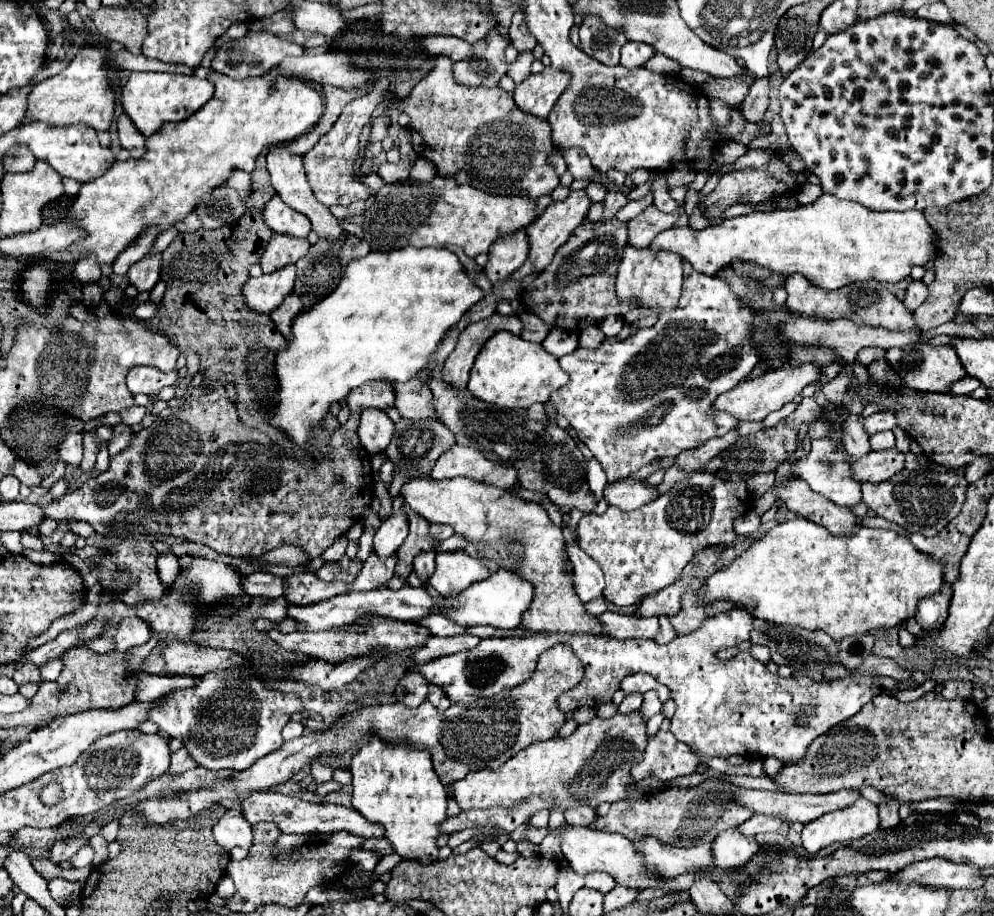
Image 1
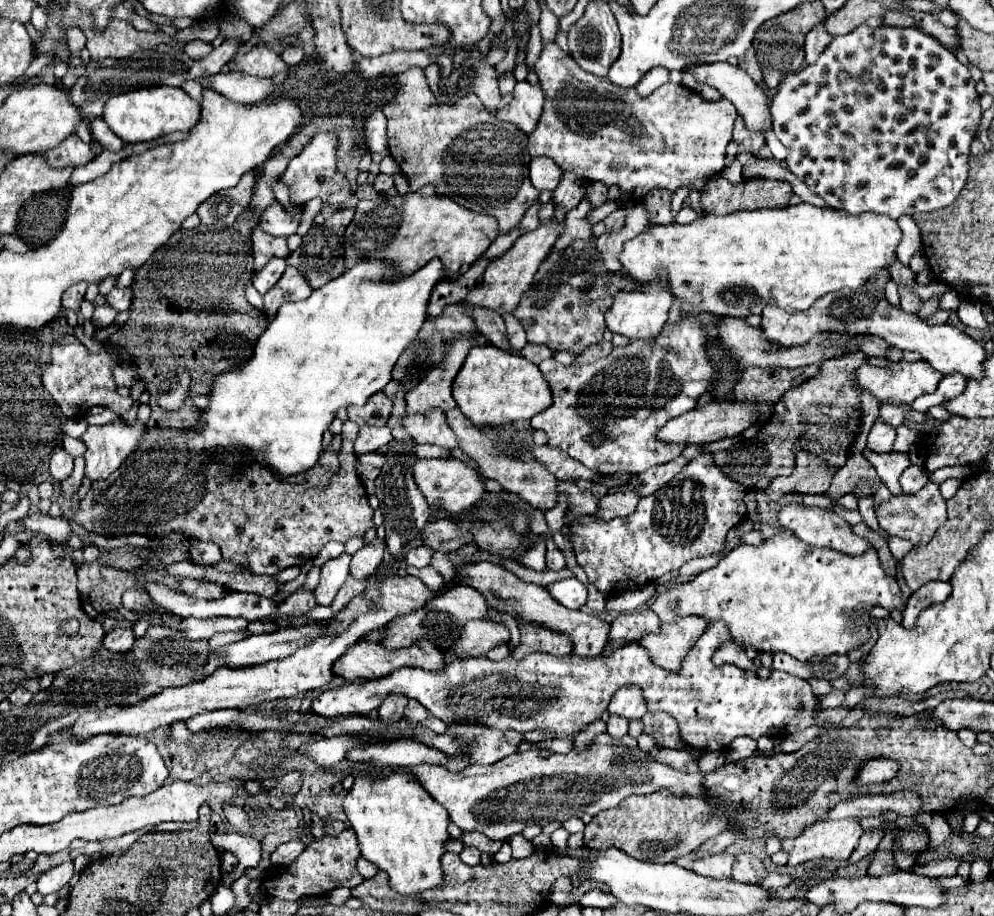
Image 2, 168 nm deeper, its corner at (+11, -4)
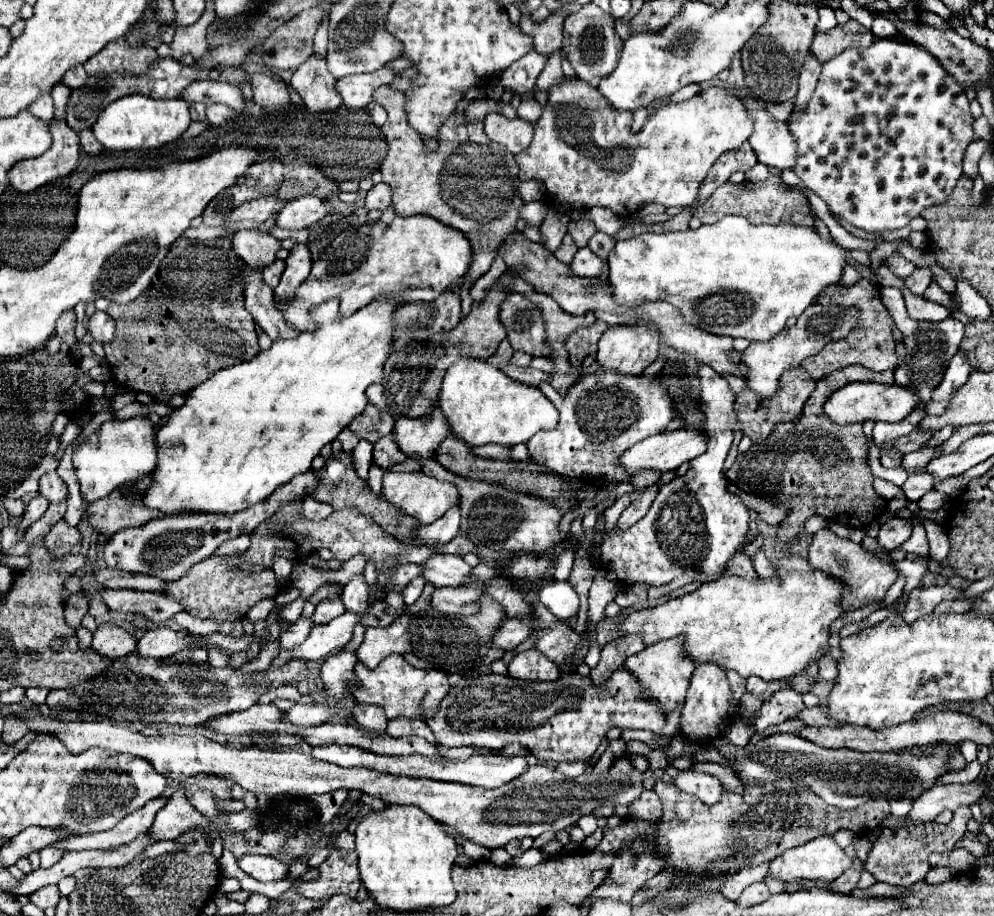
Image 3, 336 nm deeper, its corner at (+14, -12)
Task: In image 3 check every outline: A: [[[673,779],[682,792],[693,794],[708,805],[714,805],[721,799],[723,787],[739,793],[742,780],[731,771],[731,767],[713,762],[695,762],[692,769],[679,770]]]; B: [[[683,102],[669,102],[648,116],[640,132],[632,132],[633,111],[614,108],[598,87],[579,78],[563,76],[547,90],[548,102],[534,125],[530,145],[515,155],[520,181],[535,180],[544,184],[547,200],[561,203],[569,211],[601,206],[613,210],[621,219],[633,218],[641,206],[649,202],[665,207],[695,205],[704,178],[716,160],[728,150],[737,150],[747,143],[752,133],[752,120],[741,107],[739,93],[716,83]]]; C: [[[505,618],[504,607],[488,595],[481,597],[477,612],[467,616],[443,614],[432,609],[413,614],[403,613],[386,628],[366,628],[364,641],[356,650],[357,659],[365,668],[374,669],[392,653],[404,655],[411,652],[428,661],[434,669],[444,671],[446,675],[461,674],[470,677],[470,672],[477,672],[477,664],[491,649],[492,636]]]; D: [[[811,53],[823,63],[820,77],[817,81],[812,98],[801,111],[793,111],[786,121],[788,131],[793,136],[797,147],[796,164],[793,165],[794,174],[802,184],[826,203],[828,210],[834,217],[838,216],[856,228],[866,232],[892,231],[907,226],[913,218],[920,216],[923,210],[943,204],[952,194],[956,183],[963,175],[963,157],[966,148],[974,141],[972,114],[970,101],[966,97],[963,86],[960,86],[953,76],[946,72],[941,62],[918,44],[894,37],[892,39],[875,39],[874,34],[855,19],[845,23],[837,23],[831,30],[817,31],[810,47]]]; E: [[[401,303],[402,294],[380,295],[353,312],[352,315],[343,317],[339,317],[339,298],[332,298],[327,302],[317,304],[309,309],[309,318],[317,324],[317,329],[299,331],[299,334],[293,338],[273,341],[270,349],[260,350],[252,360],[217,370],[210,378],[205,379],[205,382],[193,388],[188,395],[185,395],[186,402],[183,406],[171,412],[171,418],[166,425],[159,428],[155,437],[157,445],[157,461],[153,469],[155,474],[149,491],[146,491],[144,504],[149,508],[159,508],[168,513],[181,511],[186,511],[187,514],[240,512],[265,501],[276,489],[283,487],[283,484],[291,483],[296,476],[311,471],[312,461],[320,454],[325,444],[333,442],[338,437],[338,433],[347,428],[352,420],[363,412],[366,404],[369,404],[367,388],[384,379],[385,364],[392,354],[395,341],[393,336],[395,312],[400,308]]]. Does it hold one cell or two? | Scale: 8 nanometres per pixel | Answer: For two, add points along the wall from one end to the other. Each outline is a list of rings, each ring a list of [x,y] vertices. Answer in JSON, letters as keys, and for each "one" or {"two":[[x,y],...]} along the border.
{"A":{"two":[[692,769],[695,768],[711,773],[723,786]]},"B":"one","C":"one","D":{"two":[[874,38],[866,46],[853,44],[845,47],[823,63]]},"E":"one"}

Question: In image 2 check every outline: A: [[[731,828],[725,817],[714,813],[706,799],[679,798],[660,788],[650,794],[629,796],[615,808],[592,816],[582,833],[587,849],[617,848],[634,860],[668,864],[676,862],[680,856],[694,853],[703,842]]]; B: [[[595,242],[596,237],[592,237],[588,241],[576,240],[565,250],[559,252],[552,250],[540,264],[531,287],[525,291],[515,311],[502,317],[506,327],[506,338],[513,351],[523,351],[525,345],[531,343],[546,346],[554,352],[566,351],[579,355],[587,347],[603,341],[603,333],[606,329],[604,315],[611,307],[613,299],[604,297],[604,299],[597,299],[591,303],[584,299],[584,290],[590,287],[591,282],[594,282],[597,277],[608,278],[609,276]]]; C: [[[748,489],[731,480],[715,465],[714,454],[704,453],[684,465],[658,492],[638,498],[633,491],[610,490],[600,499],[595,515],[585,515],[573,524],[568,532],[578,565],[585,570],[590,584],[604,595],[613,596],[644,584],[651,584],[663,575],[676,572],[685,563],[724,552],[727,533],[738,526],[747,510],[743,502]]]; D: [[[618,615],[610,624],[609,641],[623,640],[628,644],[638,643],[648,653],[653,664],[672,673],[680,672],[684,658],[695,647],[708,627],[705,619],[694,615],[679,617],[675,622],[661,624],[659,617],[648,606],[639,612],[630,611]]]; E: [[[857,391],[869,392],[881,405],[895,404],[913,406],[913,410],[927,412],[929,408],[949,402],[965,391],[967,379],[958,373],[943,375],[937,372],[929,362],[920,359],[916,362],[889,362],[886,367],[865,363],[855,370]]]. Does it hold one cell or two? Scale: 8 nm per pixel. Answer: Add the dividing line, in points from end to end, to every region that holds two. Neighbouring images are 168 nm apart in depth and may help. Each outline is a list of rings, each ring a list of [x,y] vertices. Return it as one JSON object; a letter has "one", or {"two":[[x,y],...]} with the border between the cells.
{"A":"one","B":{"two":[[512,313],[523,328],[527,342]]},"C":{"two":[[639,499],[634,509],[628,515],[612,517],[607,520],[593,516]]},"D":{"two":[[661,624],[658,632],[646,633],[638,642]]},"E":{"two":[[943,375],[932,392],[915,398],[908,405]]}}

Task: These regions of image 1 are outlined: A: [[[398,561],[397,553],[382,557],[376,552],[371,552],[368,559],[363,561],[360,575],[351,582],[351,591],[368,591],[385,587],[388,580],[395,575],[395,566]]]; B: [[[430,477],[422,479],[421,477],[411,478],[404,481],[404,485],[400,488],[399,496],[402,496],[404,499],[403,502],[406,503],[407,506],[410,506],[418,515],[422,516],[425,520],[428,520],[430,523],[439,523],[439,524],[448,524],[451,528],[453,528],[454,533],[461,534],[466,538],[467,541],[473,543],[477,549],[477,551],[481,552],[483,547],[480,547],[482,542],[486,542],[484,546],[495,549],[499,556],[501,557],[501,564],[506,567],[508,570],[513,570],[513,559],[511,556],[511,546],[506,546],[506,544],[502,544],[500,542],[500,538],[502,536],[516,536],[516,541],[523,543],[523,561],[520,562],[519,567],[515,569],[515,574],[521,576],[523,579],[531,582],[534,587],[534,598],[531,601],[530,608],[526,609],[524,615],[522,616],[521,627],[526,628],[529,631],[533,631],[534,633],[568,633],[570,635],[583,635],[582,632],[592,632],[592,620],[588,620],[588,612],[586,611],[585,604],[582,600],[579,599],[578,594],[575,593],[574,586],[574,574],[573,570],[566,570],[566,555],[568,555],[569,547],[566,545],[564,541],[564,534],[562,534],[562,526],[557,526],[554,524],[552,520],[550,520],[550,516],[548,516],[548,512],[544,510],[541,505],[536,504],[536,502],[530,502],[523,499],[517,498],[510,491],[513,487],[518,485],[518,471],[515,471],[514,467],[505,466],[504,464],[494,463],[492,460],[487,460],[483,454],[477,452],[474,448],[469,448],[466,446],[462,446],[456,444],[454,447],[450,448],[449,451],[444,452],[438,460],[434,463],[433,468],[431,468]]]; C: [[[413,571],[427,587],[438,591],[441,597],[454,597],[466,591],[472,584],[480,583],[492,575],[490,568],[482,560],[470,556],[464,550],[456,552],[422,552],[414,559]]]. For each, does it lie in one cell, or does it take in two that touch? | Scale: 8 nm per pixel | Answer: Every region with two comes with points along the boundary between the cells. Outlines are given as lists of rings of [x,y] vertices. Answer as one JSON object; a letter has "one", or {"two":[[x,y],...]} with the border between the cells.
{"A":"one","B":{"two":[[430,477],[441,479],[465,476],[509,491]]},"C":{"two":[[435,553],[433,572],[426,583]]}}

